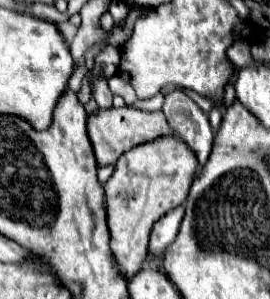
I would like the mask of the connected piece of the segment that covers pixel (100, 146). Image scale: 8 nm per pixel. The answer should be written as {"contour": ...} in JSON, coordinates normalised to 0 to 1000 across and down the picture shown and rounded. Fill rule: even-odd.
{"contour":[[[415,358],[415,365],[363,365],[326,385],[326,458],[341,472],[341,498],[348,498],[363,559],[422,552],[452,512],[481,505],[489,492],[504,492],[519,478],[615,452],[615,445],[637,445],[637,431],[615,411],[615,391],[600,385],[600,371],[541,378],[541,371],[511,371],[496,358],[452,358],[452,365]]]}

